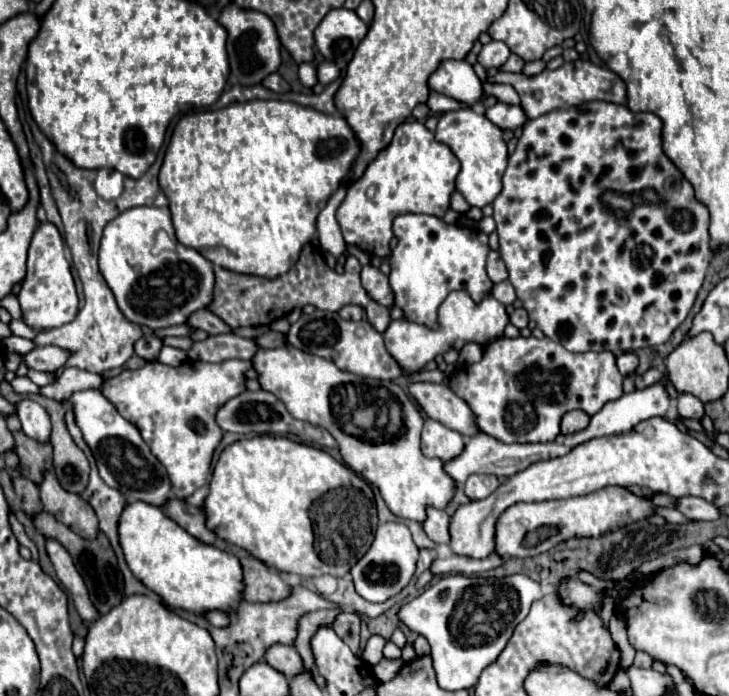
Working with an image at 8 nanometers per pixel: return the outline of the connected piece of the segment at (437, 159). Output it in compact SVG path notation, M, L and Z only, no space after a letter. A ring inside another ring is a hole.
M402 122L396 128L390 146L380 150L364 174L348 186L346 198L336 212L346 244L354 244L374 256L388 256L392 220L406 212L442 218L450 206L458 172L458 158L452 154L452 150L448 150L448 146L436 142L434 134L422 122Z

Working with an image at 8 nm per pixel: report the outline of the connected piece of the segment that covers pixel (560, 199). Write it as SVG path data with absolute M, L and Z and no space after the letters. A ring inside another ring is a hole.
M594 100L594 102L584 102L578 108L568 108L568 110L552 110L536 120L528 120L524 124L522 136L518 138L516 150L512 152L510 160L508 160L508 168L504 172L502 178L502 192L496 196L496 200L492 202L494 208L494 220L496 220L496 232L500 238L500 256L508 268L508 280L512 282L516 296L522 300L524 310L528 312L530 320L534 320L538 324L538 328L552 338L554 342L560 342L566 350L570 352L604 352L610 350L612 354L620 356L624 352L634 352L640 348L648 348L648 346L656 346L656 344L664 344L672 332L684 322L684 318L688 316L698 290L704 284L706 278L706 270L708 264L712 260L712 248L710 248L710 234L708 234L708 208L696 200L694 190L690 186L690 182L684 178L684 174L670 162L670 158L666 158L664 150L662 150L662 122L656 114L652 112L630 112L626 106L622 104L614 104L614 102L602 102L602 100ZM690 212L694 214L694 226L690 226L690 222L686 220L690 216ZM648 244L652 248L652 262L648 266L642 266L638 260L638 246ZM578 292L578 310L570 310L574 308L574 304L570 304L572 294L576 296ZM658 312L664 312L668 322L664 326L658 326L654 322L654 316Z

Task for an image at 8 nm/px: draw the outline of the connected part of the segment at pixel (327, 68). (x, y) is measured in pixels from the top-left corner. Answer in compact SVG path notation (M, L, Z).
M324 60L322 64L318 64L318 82L320 82L320 84L328 86L328 84L334 82L338 76L340 76L340 70L338 70L338 66L336 66L334 62Z

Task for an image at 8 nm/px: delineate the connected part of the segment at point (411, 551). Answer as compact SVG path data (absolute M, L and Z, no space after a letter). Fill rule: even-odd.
M400 522L380 524L370 550L350 570L356 592L368 602L386 602L388 598L402 592L402 588L412 580L416 570L416 560L418 560L418 548L412 542L410 530Z

